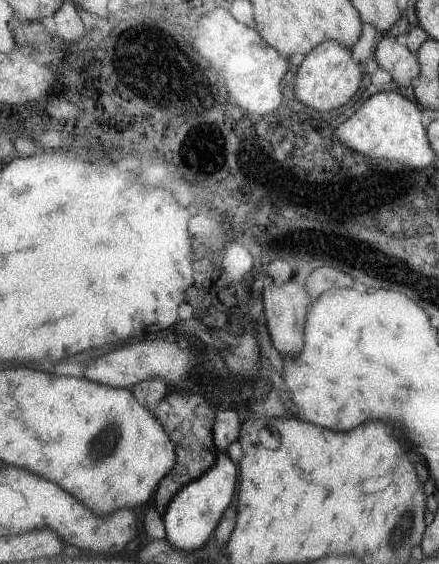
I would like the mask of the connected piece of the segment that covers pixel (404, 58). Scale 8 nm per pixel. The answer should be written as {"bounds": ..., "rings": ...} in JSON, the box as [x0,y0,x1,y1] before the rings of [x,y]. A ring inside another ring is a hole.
{"bounds":[374,37,419,87],"rings":[[[384,37],[380,39],[374,47],[374,59],[377,67],[382,67],[384,71],[390,74],[390,77],[397,85],[408,87],[415,83],[419,74],[419,63],[416,55],[406,46],[399,45],[393,37]]]}

